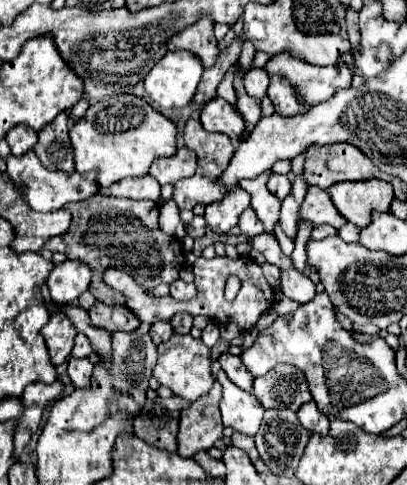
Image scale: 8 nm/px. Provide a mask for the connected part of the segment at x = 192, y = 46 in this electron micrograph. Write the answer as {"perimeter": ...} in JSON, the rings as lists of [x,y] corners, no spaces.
{"perimeter":[[[203,17],[199,25],[191,25],[191,29],[183,29],[183,33],[171,37],[167,47],[169,51],[177,51],[177,49],[191,51],[201,59],[203,67],[213,67],[219,55],[217,39],[213,35],[213,21],[207,21],[207,17]]]}

